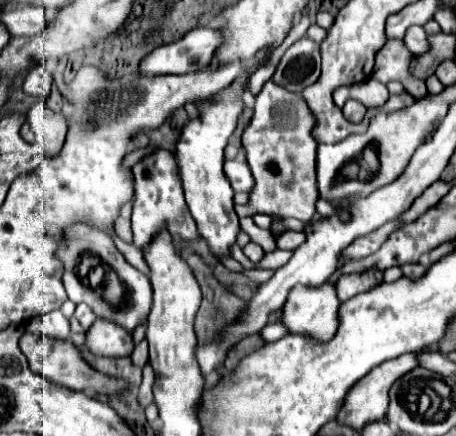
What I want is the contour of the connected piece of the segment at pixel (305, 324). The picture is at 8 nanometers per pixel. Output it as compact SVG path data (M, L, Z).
M324 281L318 287L296 285L284 303L284 317L280 321L290 333L304 333L328 341L340 325L338 311L340 299L336 297L334 283Z

